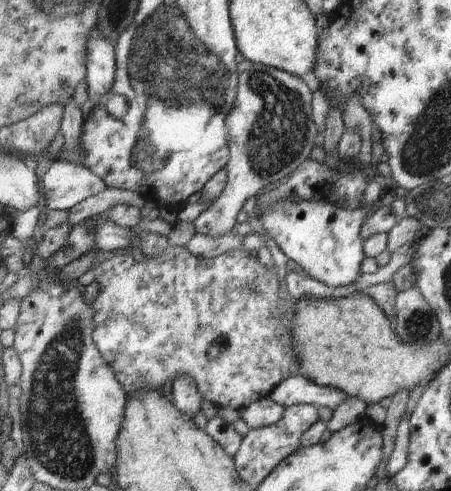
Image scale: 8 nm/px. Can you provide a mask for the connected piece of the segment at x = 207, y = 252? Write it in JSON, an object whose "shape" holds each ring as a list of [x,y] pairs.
{"shape":[[[228,232],[219,238],[209,238],[195,233],[187,248],[197,258],[211,258],[228,250],[243,250],[243,236]]]}

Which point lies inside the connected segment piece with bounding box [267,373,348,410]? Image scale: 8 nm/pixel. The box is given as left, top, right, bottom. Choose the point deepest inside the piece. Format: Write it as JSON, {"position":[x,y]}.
{"position":[294,390]}

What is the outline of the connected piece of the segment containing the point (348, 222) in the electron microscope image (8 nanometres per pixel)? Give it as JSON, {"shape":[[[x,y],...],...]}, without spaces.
{"shape":[[[283,198],[258,216],[263,232],[283,254],[295,262],[307,276],[329,286],[349,286],[359,280],[359,266],[364,258],[359,227],[369,207],[341,210],[323,200]]]}

